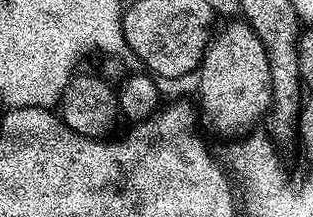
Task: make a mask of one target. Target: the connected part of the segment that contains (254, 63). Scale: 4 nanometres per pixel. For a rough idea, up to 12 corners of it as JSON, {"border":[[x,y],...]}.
{"border":[[249,23],[213,36],[197,72],[201,114],[245,136],[270,105]]}

